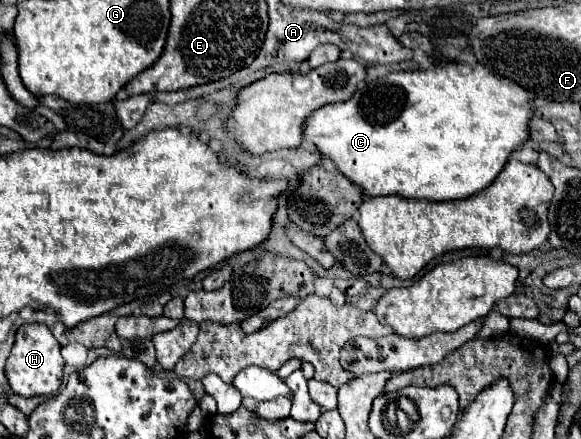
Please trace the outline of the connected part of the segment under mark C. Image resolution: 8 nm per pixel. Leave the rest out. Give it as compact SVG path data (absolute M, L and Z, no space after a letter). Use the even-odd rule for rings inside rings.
M436 64L428 70L414 70L414 72L390 72L384 78L378 78L364 88L356 90L350 100L344 104L326 104L320 108L320 112L314 112L308 118L308 124L304 124L304 140L312 142L316 146L316 152L320 156L328 156L340 174L344 174L352 184L360 186L366 196L402 196L402 198L418 198L418 200L458 200L458 198L468 198L480 190L484 190L504 168L508 154L520 146L528 138L528 120L532 118L532 110L528 110L528 102L532 100L532 94L520 88L518 84L490 72L486 66L466 66L466 64Z

